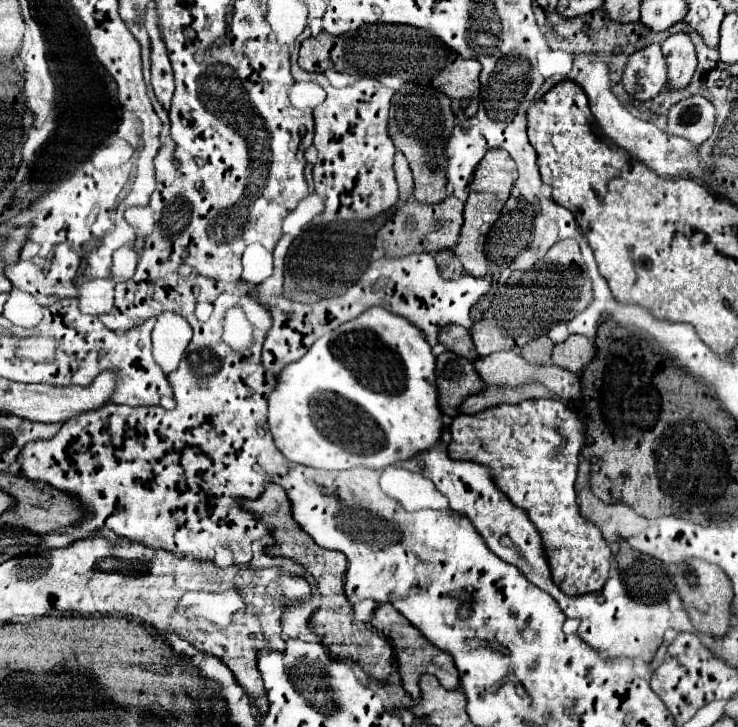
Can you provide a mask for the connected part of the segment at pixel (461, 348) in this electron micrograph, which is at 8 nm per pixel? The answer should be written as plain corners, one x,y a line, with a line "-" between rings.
446,326
440,332
438,340
440,340
440,344
446,350
450,350
450,352
454,352
458,356
464,356
468,360
478,360
480,358
478,352
476,352
476,348
474,348
474,344
472,344
470,332
464,330
464,328
460,328
460,326

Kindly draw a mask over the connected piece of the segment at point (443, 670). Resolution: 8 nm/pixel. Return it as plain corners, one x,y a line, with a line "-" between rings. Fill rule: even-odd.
382,604
376,608
374,612
374,618
372,618
372,626
382,634
386,636
392,646
394,646
394,652
396,652
396,662
398,662
398,672
400,672
400,678
402,678
402,686
404,690
412,696
412,700
420,700
420,686
418,686
418,680
420,680
420,674
432,674
440,680
440,684
446,688
446,690
456,690
460,686
460,674
454,666
454,660
448,652
442,652
440,648
436,648
434,644
430,644
422,634
420,630
416,630
404,616
398,614
398,610
392,606
392,604

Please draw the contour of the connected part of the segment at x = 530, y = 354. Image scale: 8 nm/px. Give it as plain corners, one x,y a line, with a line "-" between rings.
540,336
522,348
522,356
532,364
550,364
552,348
554,348
554,342
548,336

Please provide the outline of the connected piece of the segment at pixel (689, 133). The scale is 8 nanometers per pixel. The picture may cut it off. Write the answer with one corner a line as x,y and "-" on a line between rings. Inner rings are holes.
690,96
680,100
668,110
668,128
672,136
686,138
694,144
702,144
710,138
714,128
716,110
704,96

